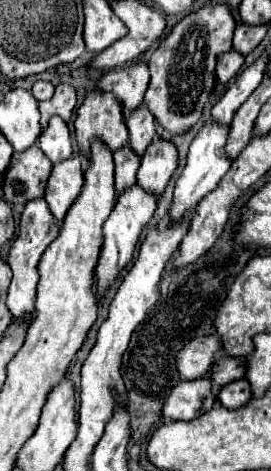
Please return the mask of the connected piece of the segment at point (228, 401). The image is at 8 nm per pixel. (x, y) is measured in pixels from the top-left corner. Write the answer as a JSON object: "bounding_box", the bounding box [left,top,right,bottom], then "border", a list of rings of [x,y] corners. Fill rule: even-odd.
{"bounding_box":[219,378,253,410],"border":[[[243,378],[243,380],[235,380],[227,386],[223,386],[223,390],[219,392],[219,402],[229,410],[237,410],[237,408],[245,406],[251,400],[251,396],[253,396],[251,386]]]}

